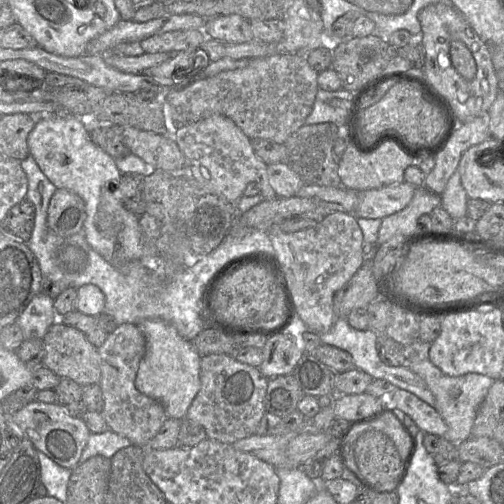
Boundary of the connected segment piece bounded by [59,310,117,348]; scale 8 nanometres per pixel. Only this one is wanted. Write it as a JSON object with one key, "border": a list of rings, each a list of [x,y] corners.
{"border":[[[74,310],[59,319],[81,331],[96,348],[101,347],[117,327],[112,317],[104,312],[96,315],[87,315]]]}

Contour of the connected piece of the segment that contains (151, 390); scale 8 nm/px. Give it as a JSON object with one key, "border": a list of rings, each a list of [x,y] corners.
{"border":[[[146,319],[139,323],[146,340],[145,354],[139,364],[135,387],[144,395],[160,402],[168,419],[184,419],[201,387],[201,356],[192,341],[183,338],[176,328],[161,319]]]}

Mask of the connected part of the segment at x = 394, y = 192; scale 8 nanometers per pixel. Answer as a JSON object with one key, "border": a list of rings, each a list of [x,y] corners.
{"border":[[[405,181],[358,192],[356,218],[383,219],[404,209],[412,200],[415,186]]]}

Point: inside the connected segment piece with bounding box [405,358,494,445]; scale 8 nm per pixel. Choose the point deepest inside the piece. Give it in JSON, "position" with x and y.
{"position":[457,399]}

